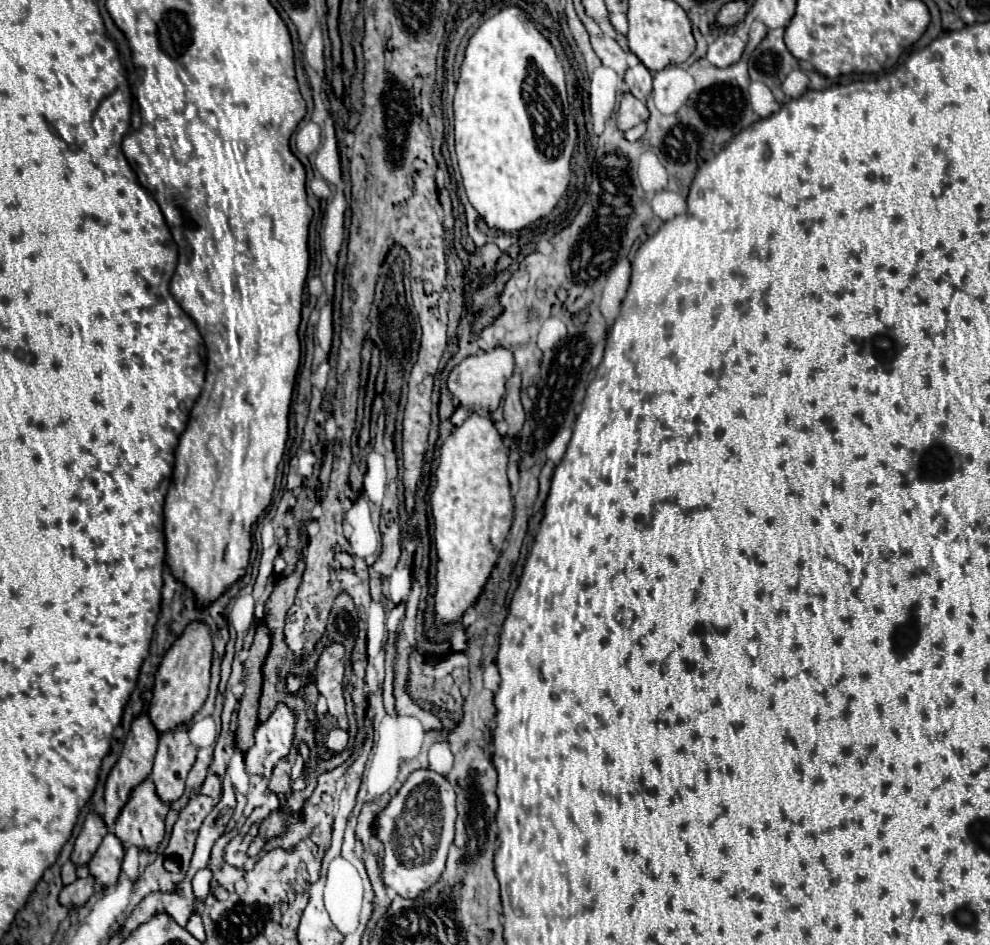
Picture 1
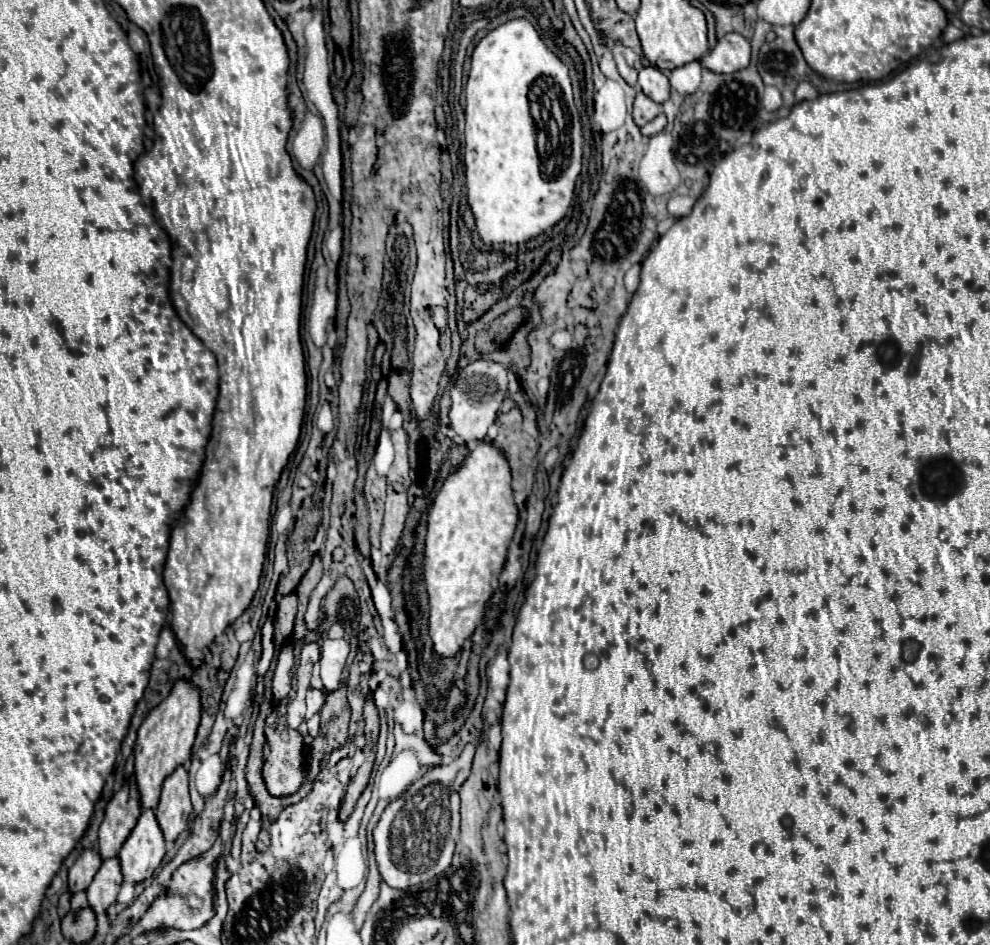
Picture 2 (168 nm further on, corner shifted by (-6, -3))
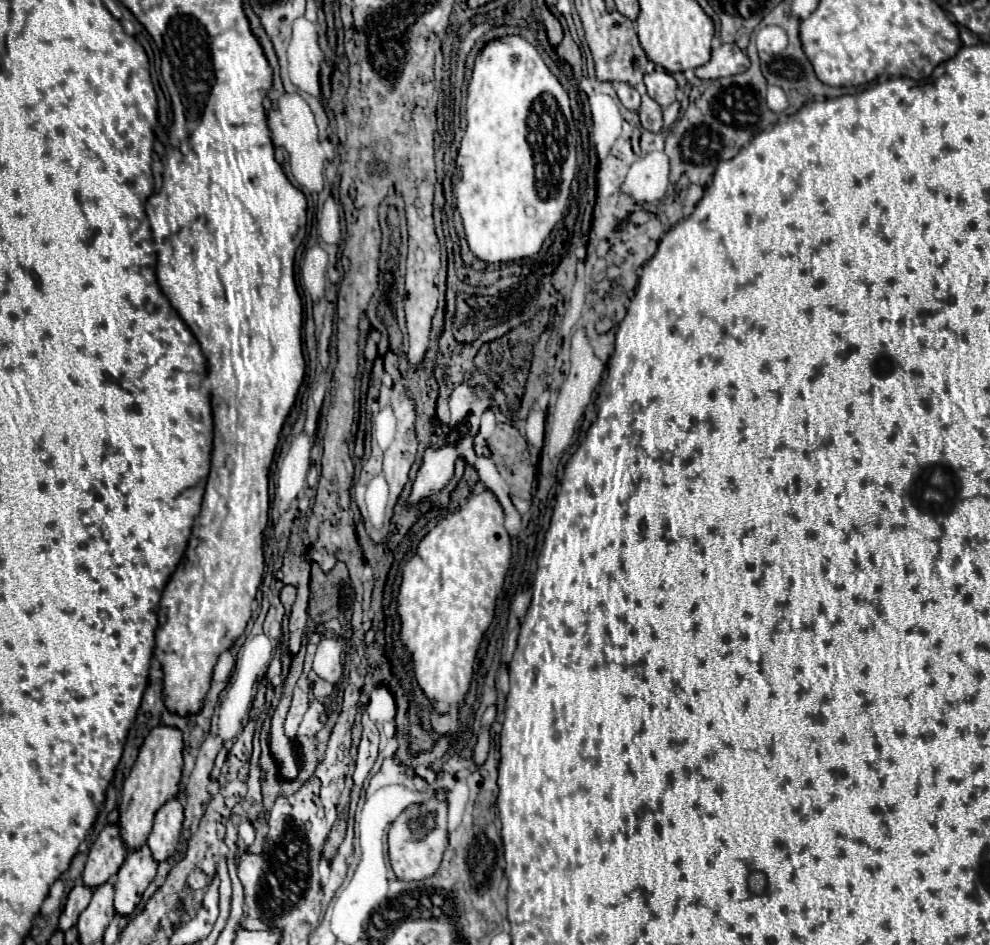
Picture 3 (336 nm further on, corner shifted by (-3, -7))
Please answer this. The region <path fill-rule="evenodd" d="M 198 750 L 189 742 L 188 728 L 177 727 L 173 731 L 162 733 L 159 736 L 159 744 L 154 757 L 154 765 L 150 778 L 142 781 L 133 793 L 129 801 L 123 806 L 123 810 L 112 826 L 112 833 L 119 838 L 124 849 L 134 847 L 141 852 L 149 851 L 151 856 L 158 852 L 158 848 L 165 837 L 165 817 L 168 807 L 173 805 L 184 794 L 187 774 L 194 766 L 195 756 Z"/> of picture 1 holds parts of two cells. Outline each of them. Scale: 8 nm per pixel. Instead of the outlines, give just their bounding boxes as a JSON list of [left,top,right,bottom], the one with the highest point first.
[[150,726,197,805],[111,778,169,856]]

